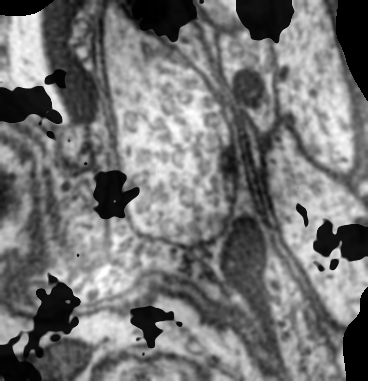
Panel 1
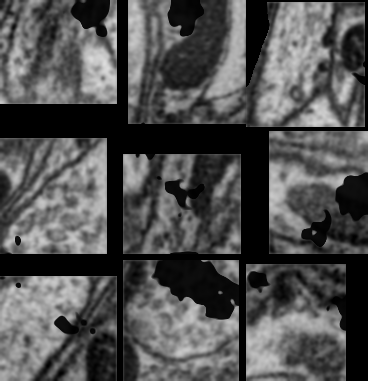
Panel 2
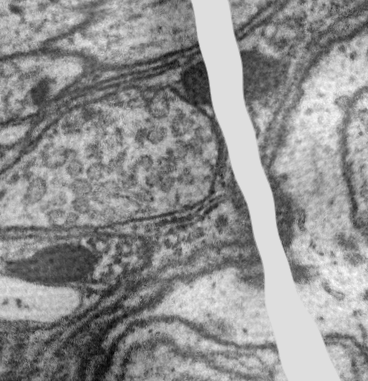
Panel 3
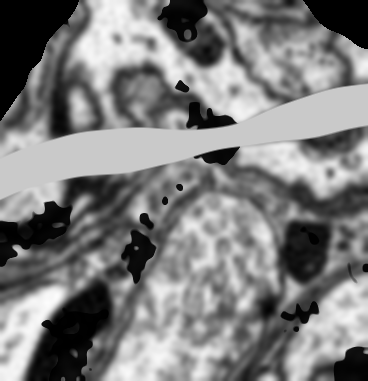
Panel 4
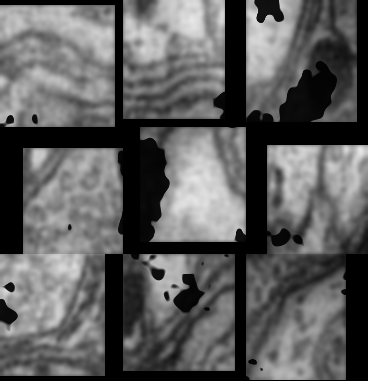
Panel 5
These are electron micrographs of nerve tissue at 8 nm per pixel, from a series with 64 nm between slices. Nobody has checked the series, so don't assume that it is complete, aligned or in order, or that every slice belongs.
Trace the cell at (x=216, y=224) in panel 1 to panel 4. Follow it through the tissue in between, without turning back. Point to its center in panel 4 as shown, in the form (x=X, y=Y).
(x=216, y=269)

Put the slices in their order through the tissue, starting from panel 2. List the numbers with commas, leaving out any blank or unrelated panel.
2, 1, 4, 3, 5

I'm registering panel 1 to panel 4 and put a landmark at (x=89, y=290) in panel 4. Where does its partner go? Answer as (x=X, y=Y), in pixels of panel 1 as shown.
(x=76, y=116)

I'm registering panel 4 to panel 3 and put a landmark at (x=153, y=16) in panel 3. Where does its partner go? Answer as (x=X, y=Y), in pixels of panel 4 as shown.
(x=340, y=334)

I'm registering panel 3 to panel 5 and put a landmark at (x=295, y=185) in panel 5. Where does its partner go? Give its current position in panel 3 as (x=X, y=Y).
(x=26, y=26)

